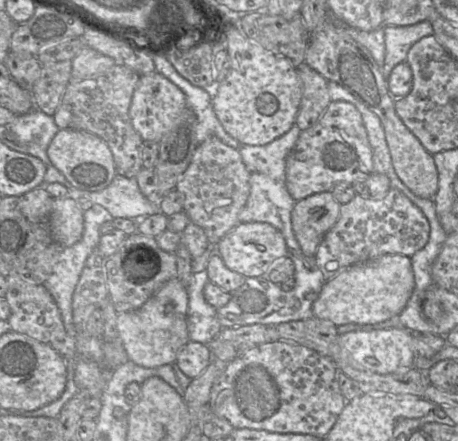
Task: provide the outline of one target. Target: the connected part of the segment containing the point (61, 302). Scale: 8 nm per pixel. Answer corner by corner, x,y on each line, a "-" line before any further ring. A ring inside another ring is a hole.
93,204
91,208
83,213
83,235
82,238
70,247
63,248
56,264
53,267
52,273
45,280
43,286
49,291
53,297
62,318
66,333
71,336
76,336
76,329
73,324
72,316
72,297
75,287
79,281
83,267
88,256
94,249
97,248
100,239
100,226
105,222
112,222
114,218
101,205

